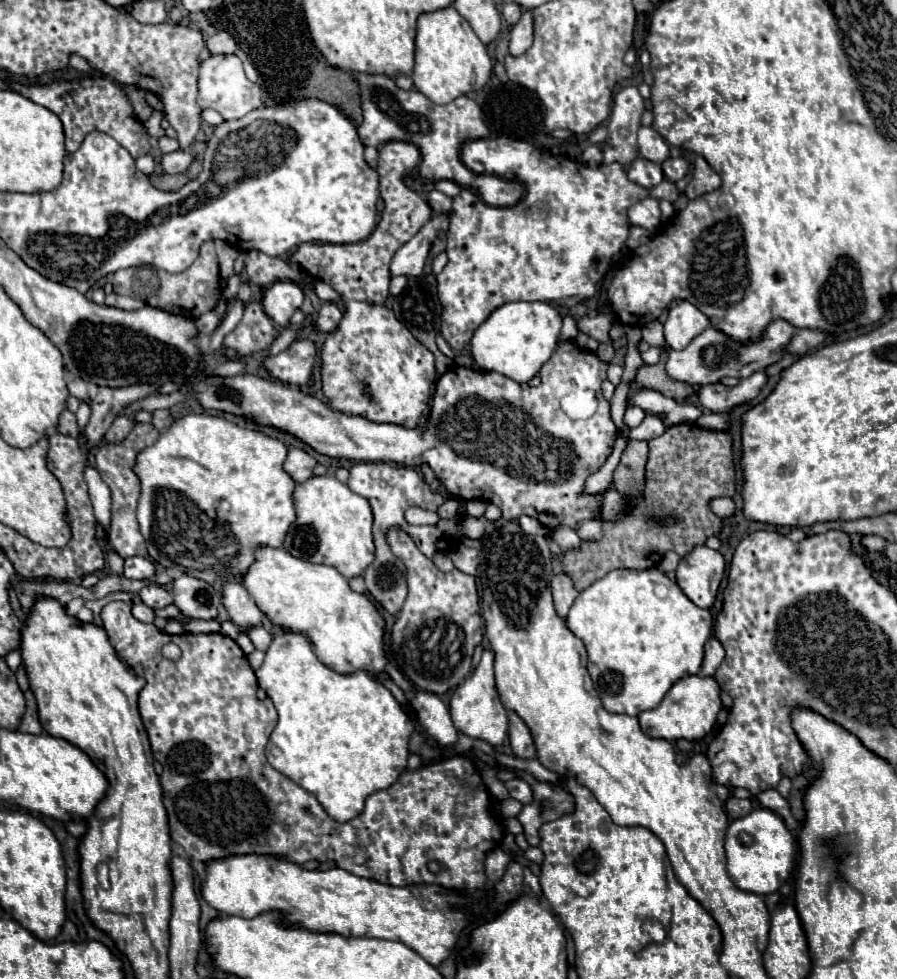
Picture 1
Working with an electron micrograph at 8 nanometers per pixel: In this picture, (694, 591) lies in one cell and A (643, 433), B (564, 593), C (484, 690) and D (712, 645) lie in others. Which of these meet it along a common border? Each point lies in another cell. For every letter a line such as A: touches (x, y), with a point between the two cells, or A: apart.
A: apart
B: apart
C: apart
D: apart

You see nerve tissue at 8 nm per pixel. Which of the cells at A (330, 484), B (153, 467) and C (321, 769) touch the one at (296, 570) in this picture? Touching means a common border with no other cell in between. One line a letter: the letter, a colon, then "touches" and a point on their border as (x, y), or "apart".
A: touches (316, 563)
B: touches (254, 557)
C: touches (324, 663)

